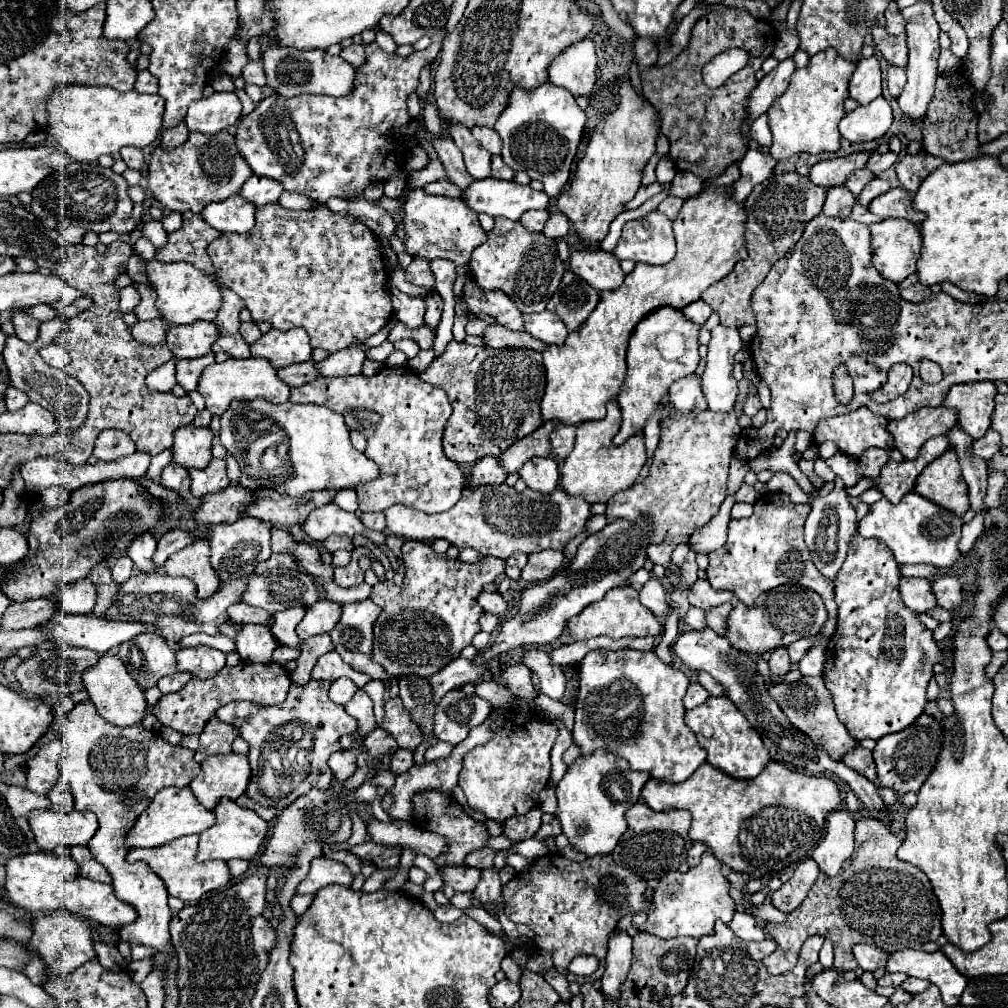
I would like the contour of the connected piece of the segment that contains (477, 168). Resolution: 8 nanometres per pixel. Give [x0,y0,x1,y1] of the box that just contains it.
[446,122,490,178]

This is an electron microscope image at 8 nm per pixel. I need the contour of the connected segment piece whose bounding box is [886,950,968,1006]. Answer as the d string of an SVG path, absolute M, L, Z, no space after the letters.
M898 950L888 956L886 970L904 972L912 978L924 978L936 984L946 1006L956 1006L960 1002L960 994L968 982L942 952L928 954L922 950Z

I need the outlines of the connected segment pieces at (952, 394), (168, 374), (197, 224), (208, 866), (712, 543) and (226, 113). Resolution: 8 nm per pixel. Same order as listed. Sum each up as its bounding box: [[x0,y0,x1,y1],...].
[[944,380,996,440],[148,358,176,392],[156,214,222,276],[128,836,232,902],[690,496,734,554],[186,92,242,134]]

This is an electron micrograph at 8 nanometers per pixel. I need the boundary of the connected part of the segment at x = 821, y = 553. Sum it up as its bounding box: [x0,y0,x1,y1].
[804,478,856,578]

